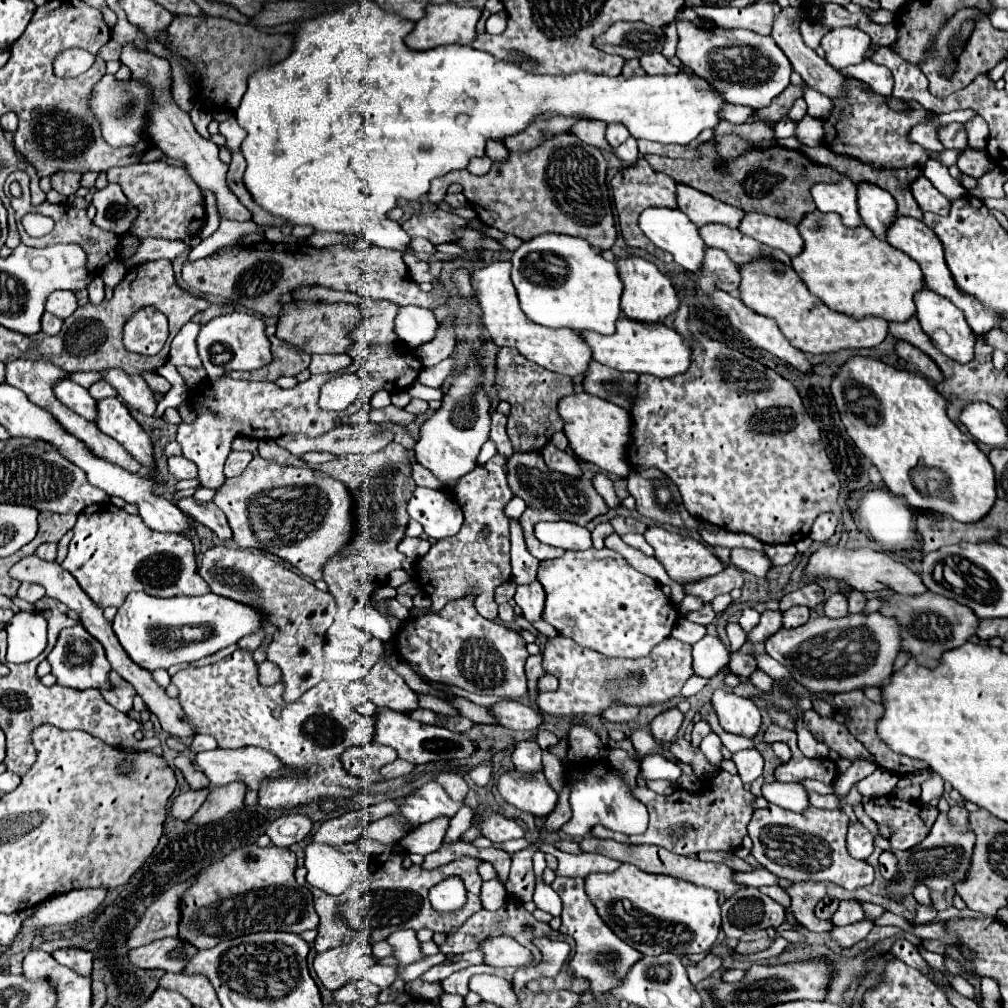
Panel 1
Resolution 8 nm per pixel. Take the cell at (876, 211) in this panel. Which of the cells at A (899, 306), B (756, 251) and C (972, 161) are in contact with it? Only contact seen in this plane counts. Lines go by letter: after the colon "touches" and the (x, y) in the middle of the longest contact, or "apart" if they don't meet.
A: touches (872, 232)
B: apart
C: apart

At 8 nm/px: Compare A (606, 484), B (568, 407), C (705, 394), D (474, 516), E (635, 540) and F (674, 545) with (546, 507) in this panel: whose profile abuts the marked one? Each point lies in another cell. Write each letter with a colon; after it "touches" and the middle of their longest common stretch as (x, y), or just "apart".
A: touches (597, 490)
B: touches (598, 466)
C: apart
D: touches (507, 480)
E: apart
F: apart

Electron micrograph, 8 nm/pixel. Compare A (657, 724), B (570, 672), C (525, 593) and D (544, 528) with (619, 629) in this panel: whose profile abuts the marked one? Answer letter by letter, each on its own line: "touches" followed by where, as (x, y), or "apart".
A: apart
B: touches (609, 656)
C: touches (544, 594)
D: touches (579, 551)

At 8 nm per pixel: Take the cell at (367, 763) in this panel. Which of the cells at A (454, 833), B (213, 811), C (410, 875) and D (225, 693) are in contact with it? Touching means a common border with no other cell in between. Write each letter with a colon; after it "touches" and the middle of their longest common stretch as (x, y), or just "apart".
A: apart
B: apart
C: apart
D: touches (349, 771)

